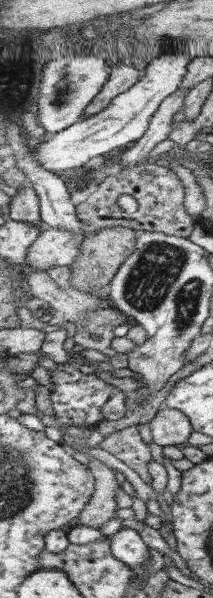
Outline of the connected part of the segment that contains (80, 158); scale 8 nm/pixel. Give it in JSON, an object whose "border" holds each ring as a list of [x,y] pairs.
{"border":[[[182,53],[157,54],[150,60],[142,79],[134,87],[118,95],[103,113],[98,113],[86,120],[81,119],[68,129],[51,136],[51,139],[42,141],[32,152],[34,159],[44,169],[58,173],[58,171],[82,167],[90,159],[104,156],[114,151],[116,147],[123,145],[128,148],[138,140],[144,139],[154,114],[169,95],[178,91],[192,61],[190,55],[182,55]]]}

